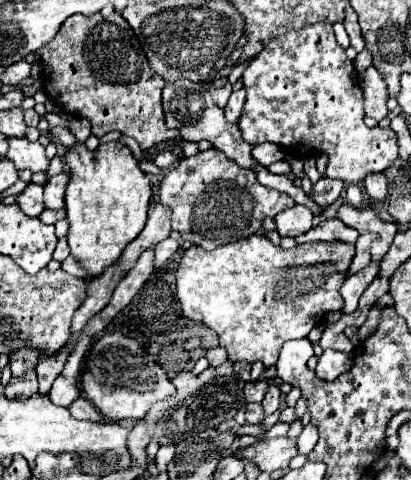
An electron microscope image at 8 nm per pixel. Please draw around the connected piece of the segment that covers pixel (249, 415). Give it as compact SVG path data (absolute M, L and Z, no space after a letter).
M248 403L246 405L246 423L248 425L254 425L254 423L260 423L264 419L264 409L260 403Z

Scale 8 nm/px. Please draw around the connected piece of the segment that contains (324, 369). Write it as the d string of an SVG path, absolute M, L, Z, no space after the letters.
M326 349L316 365L316 375L322 381L334 381L338 375L352 369L352 355Z

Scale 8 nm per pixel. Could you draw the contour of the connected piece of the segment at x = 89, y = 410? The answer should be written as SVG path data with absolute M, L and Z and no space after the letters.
M76 399L74 401L74 405L70 407L70 413L76 417L76 419L86 419L86 421L94 421L94 423L106 423L108 419L104 419L94 407L92 407L92 403L90 401L86 401L86 399Z

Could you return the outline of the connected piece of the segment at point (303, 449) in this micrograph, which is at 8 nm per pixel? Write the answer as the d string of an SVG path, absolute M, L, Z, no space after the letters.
M306 425L304 429L302 429L302 433L300 433L300 437L298 437L298 453L300 455L308 455L312 449L314 449L314 445L316 445L316 441L318 441L318 433L316 433L316 427L314 425Z

